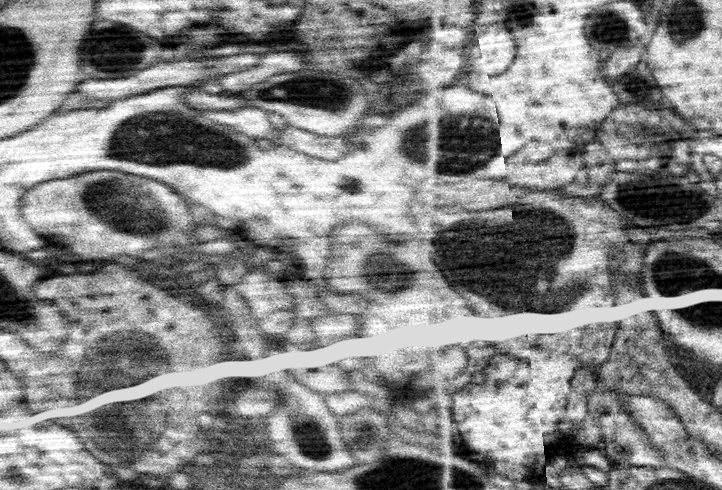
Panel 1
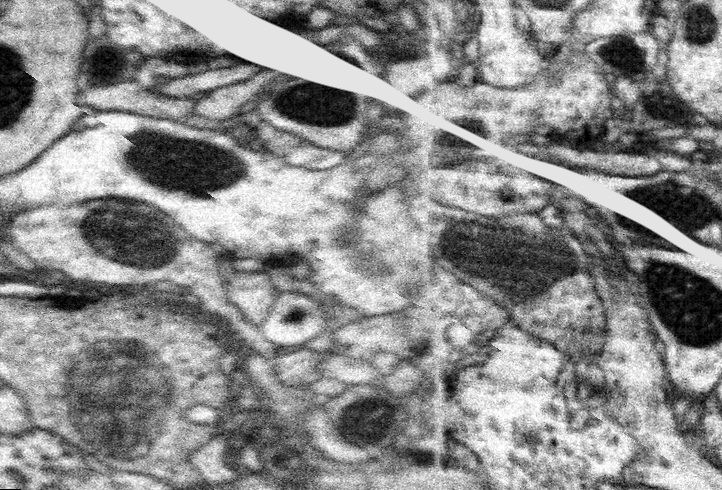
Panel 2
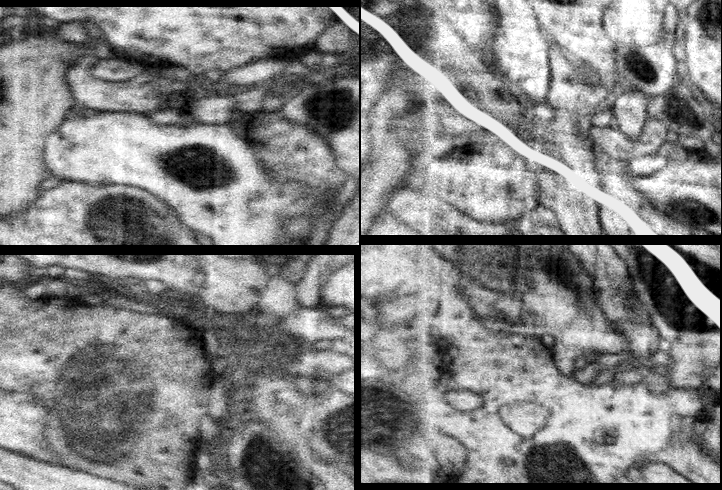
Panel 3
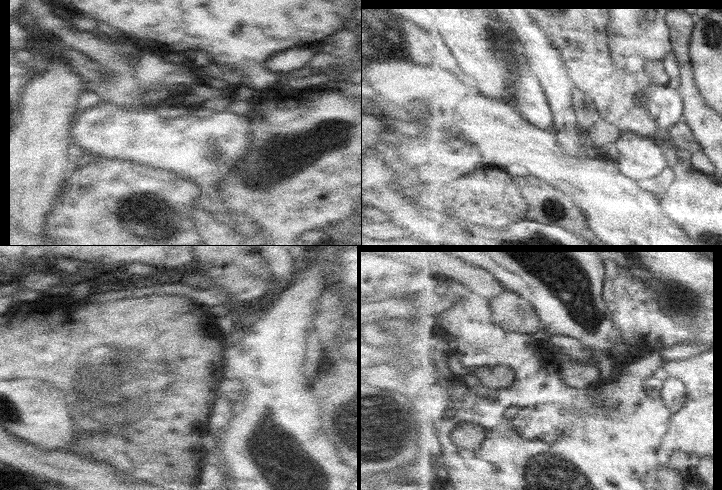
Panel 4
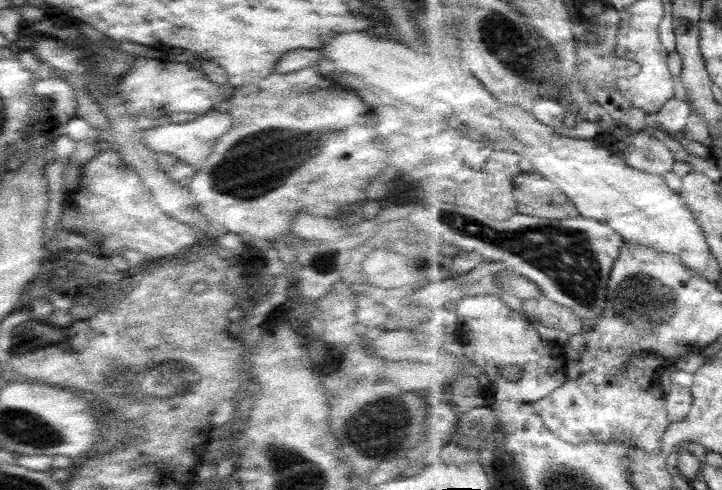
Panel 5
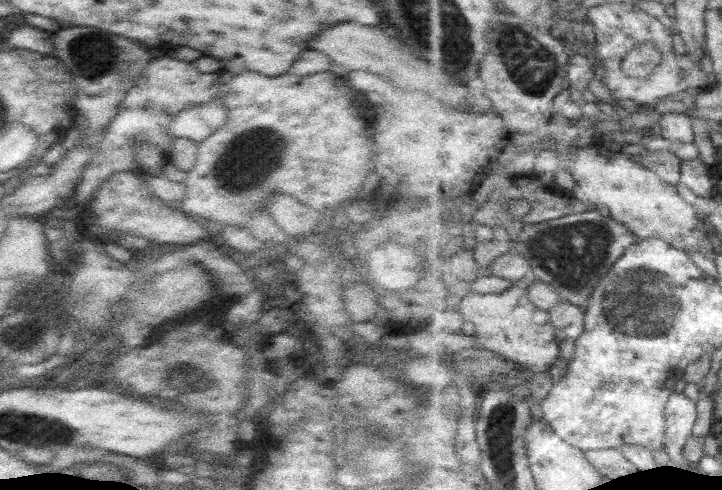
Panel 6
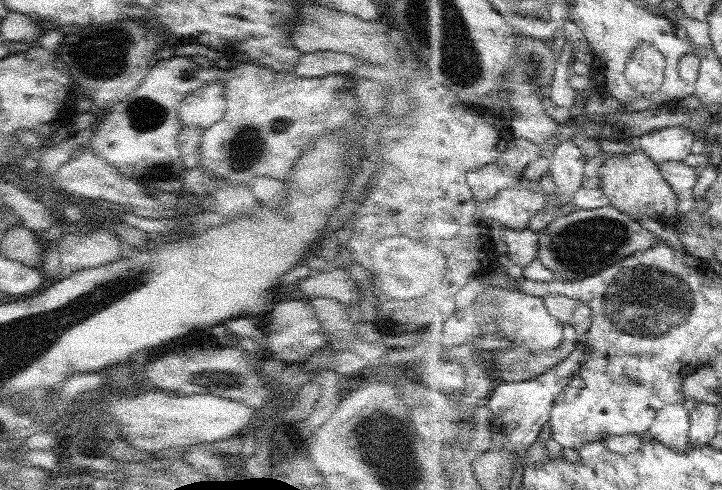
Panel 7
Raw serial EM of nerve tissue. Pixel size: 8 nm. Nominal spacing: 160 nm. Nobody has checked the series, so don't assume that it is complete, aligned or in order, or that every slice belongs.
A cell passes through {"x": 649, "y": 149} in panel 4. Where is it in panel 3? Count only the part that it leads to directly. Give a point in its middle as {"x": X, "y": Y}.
{"x": 632, "y": 114}

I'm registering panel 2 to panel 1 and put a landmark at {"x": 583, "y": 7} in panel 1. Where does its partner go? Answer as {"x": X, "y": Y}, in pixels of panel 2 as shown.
{"x": 589, "y": 20}

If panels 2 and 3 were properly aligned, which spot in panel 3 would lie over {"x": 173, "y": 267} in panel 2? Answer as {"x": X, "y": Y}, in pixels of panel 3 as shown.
{"x": 164, "y": 262}

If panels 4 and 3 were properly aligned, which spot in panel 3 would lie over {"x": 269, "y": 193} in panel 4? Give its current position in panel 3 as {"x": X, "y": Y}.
{"x": 251, "y": 208}

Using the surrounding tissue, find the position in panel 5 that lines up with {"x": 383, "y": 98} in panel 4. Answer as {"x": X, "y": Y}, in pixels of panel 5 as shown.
{"x": 382, "y": 89}

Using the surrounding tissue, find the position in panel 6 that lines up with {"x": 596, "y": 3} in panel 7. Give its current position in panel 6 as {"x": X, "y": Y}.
{"x": 596, "y": 3}

